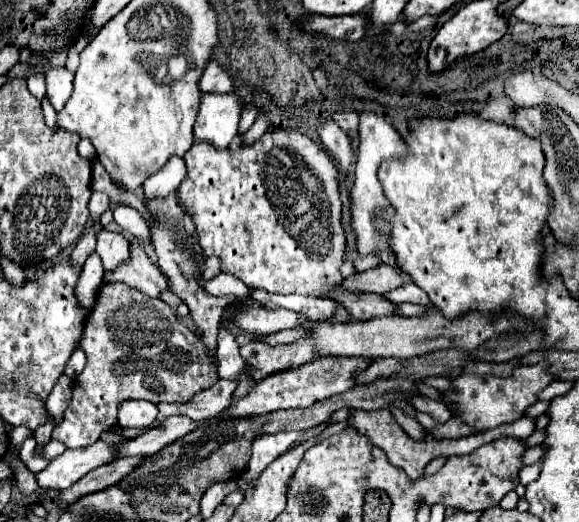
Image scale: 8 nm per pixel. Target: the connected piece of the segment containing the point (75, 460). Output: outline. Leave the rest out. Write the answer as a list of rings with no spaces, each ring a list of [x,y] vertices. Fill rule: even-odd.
[[[96,440],[92,446],[66,450],[62,456],[54,458],[46,470],[36,474],[40,488],[56,488],[64,490],[78,482],[90,470],[114,462],[118,456],[118,446]]]

